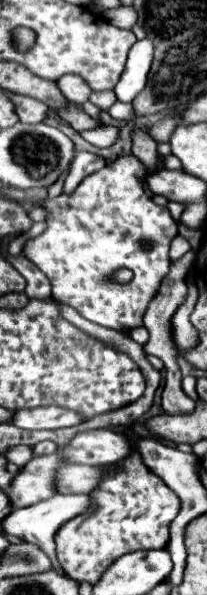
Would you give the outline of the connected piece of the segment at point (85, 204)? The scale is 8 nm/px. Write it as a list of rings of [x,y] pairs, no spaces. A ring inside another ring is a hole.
[[[132,154],[118,156],[112,164],[106,164],[102,170],[90,174],[76,190],[74,194],[66,196],[60,194],[54,200],[42,200],[40,206],[50,212],[46,224],[48,230],[28,240],[24,246],[24,254],[28,260],[32,260],[50,280],[52,284],[52,296],[66,306],[72,306],[80,316],[84,316],[90,322],[96,322],[100,326],[122,330],[122,328],[136,328],[142,326],[142,314],[146,312],[148,302],[158,292],[162,278],[170,270],[170,242],[178,236],[178,224],[170,216],[166,206],[158,206],[152,202],[152,198],[144,190],[144,176],[148,174],[148,168]],[[150,240],[152,248],[142,250],[142,242]],[[120,268],[128,268],[134,272],[134,278],[126,284],[114,282],[114,272]]]

